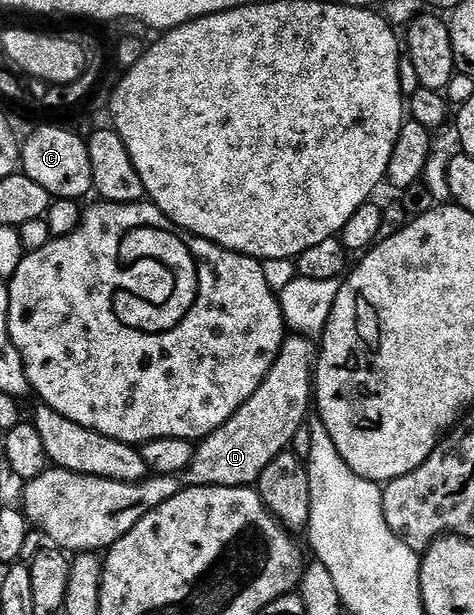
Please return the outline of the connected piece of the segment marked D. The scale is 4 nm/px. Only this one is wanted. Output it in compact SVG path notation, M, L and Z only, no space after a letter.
M300 335L286 336L281 345L281 354L270 369L265 382L237 408L228 425L221 425L204 443L196 446L196 454L184 474L183 481L190 485L222 485L244 489L258 484L264 469L280 453L286 452L293 444L293 437L306 424L305 416L311 413L311 398L315 393L315 345L310 338Z

